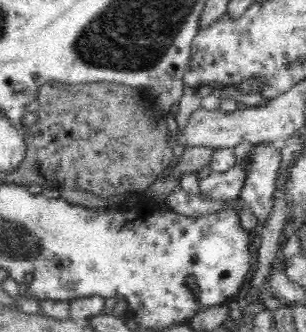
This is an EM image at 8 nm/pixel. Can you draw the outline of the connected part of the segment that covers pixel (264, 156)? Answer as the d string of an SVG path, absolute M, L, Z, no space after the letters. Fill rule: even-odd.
M260 144L254 152L255 167L251 177L241 191L241 197L256 216L256 227L266 229L272 221L275 198L273 185L276 181L276 169L281 161L280 152L274 146Z

